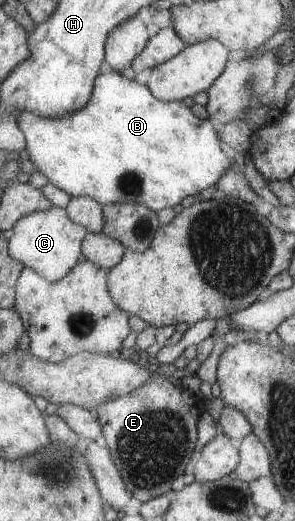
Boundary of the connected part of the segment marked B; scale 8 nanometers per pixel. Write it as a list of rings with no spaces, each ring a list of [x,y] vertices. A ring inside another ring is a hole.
[[[113,70],[110,71],[107,74],[98,74],[89,102],[81,109],[76,110],[75,113],[54,119],[43,118],[25,111],[16,114],[16,123],[24,134],[25,148],[28,152],[29,160],[34,164],[36,170],[47,178],[49,184],[63,190],[71,197],[86,196],[96,200],[101,206],[107,203],[133,203],[134,205],[144,206],[156,213],[159,210],[163,210],[163,208],[172,208],[177,203],[180,203],[185,196],[196,198],[200,190],[215,186],[219,178],[226,171],[229,171],[230,167],[230,160],[225,157],[219,147],[220,140],[217,136],[216,125],[209,118],[198,119],[182,100],[163,102],[157,99],[145,85],[138,84],[134,80],[128,80],[122,74]]]

